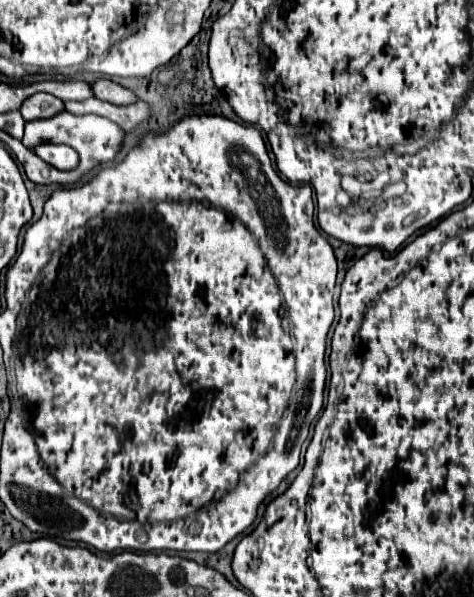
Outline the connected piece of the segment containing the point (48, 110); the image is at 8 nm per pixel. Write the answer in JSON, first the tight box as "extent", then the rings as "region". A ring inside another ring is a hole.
{"extent":[21,93,65,121],"region":[[[35,93],[21,105],[21,115],[25,121],[49,119],[59,115],[61,111],[65,111],[65,105],[49,93]]]}

